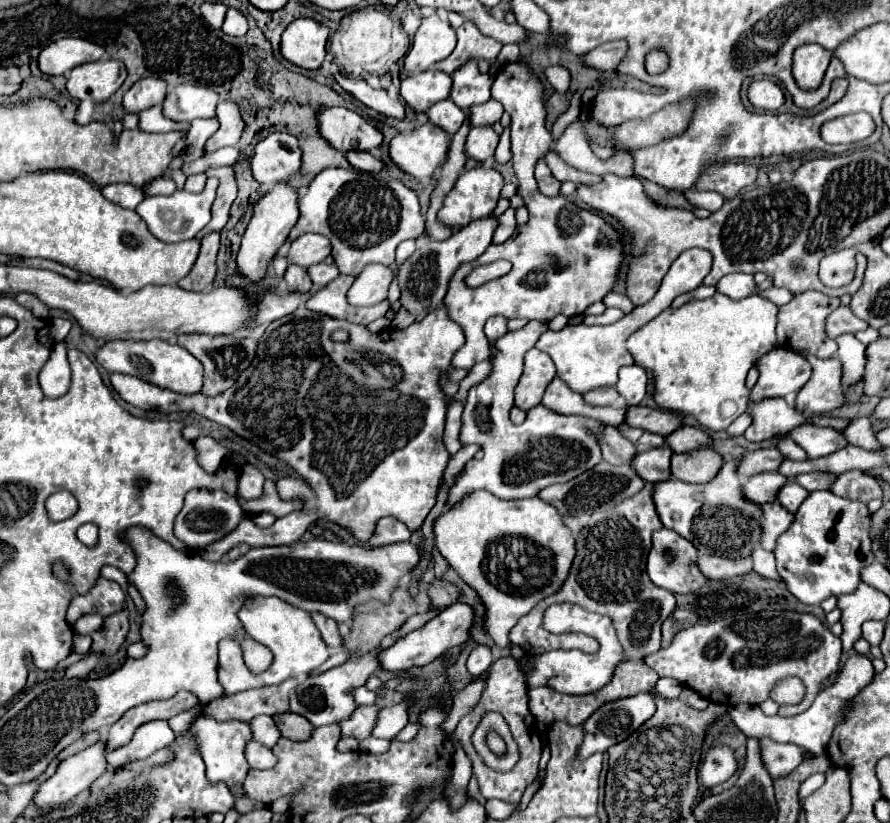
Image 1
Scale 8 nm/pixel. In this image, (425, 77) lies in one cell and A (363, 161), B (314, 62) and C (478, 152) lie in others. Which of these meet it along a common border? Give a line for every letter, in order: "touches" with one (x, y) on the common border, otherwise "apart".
A: apart
B: apart
C: apart

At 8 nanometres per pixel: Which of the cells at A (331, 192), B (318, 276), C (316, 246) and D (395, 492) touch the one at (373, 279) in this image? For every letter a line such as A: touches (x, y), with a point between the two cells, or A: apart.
A: touches (372, 263)
B: apart
C: apart
D: touches (357, 305)

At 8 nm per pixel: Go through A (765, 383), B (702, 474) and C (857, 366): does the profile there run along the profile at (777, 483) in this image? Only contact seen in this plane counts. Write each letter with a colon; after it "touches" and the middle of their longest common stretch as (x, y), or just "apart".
A: apart
B: apart
C: apart

